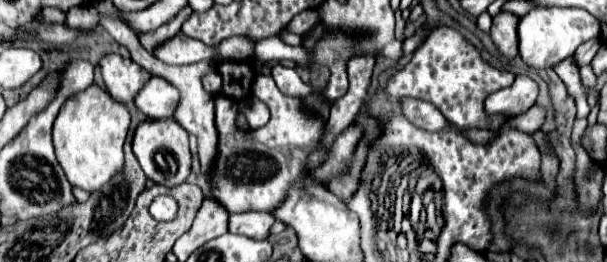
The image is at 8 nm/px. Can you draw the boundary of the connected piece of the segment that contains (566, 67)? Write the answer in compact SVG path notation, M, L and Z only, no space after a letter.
M574 56L558 62L554 66L554 72L560 76L560 80L564 82L568 94L574 98L576 108L578 108L578 118L586 118L590 114L590 106L586 102L584 84L582 84L582 78L580 78L580 66L576 64Z

